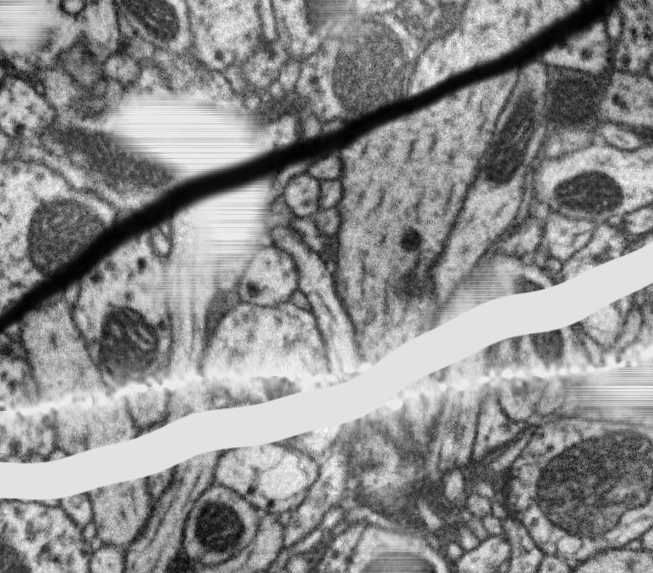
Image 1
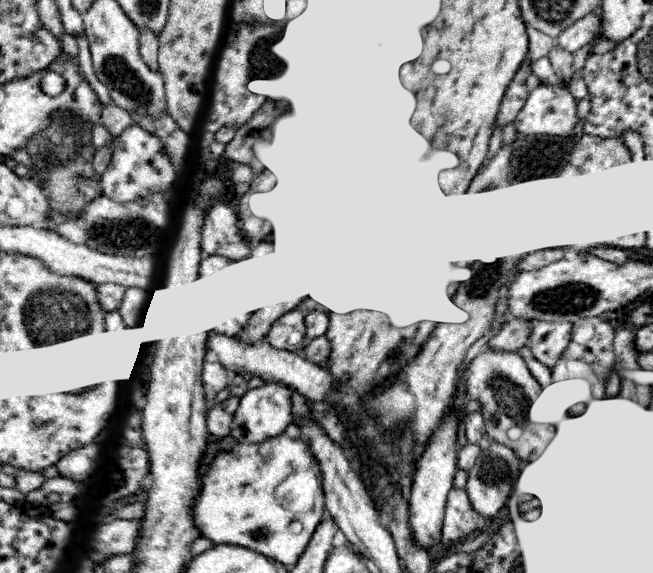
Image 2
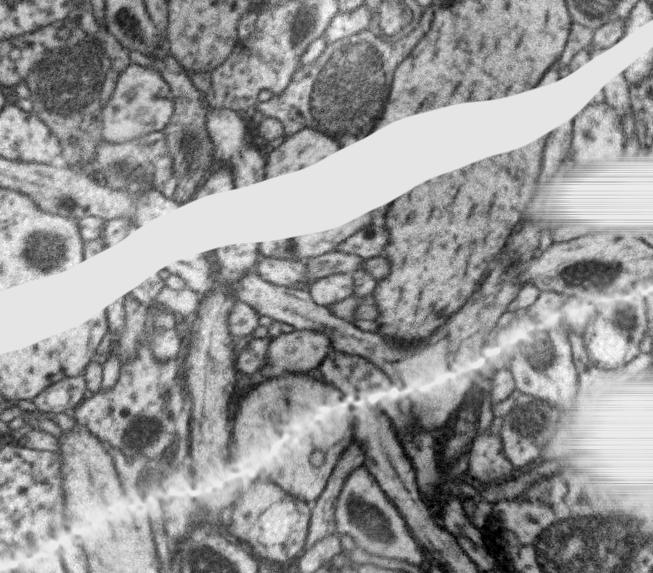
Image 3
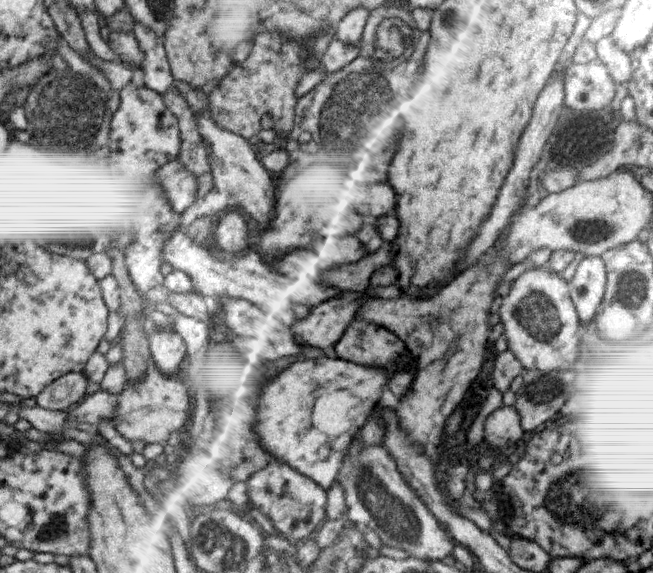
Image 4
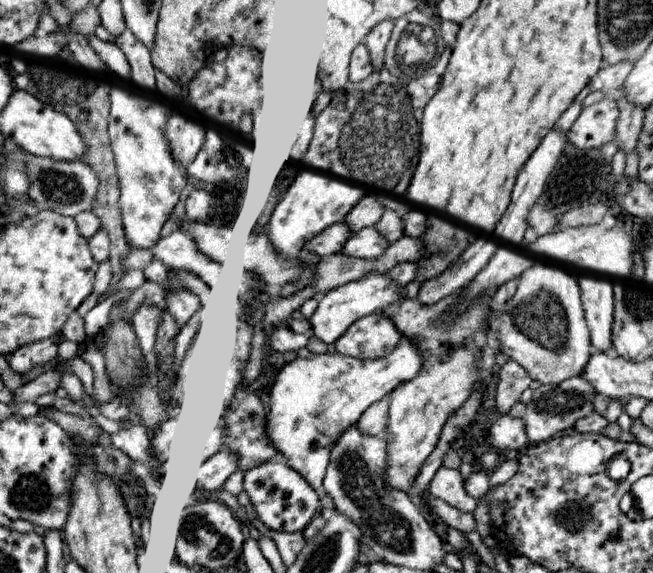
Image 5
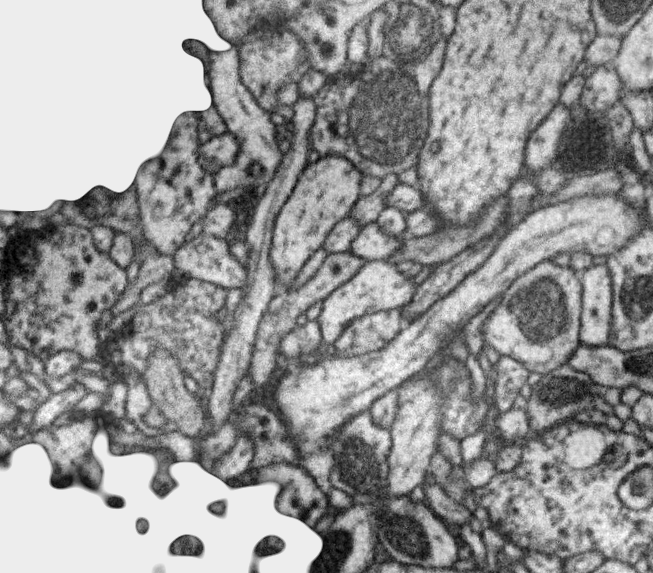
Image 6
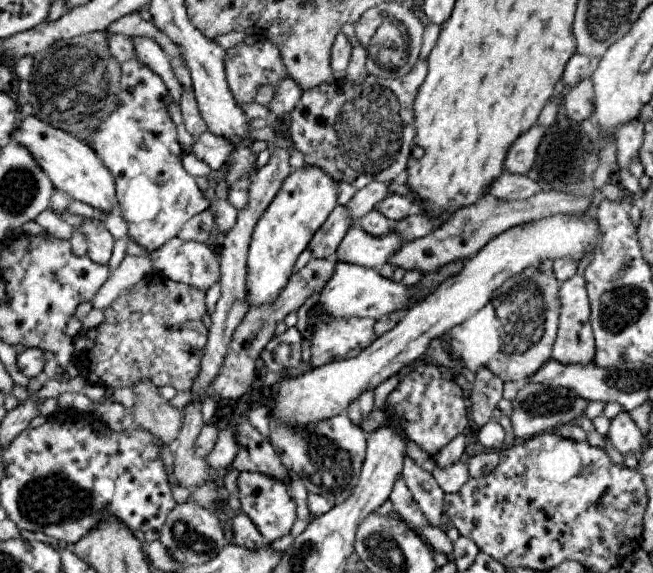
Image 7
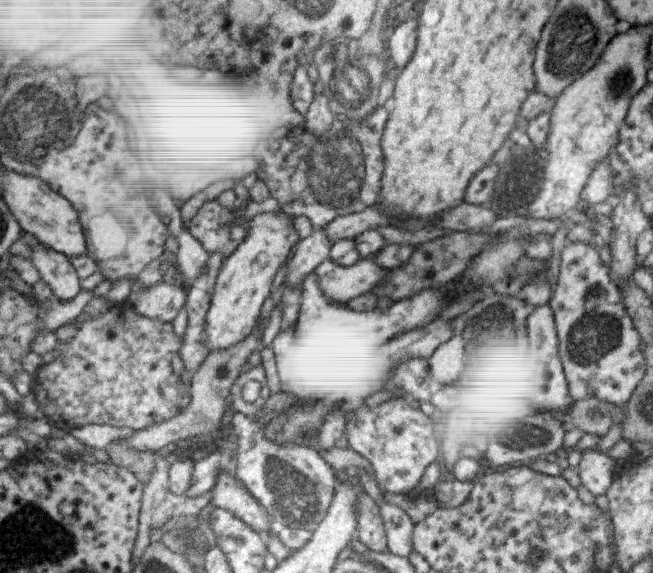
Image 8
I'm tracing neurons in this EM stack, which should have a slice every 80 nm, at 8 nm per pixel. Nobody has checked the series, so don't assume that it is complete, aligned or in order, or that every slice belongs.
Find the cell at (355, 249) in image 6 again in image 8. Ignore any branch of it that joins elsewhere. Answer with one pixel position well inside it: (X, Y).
(341, 284)

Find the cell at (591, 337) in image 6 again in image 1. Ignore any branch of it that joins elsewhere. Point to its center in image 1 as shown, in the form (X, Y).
(564, 236)

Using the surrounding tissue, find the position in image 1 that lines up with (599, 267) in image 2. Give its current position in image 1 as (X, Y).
(616, 156)

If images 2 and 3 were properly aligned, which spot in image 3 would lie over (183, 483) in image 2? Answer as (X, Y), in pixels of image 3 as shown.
(212, 430)

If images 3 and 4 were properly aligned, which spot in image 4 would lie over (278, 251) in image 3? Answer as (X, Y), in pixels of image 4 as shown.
(273, 235)

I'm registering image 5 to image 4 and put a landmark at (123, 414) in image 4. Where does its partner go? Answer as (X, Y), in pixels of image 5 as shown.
(97, 381)

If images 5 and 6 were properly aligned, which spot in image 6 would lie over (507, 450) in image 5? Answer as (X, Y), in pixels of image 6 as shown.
(507, 444)

